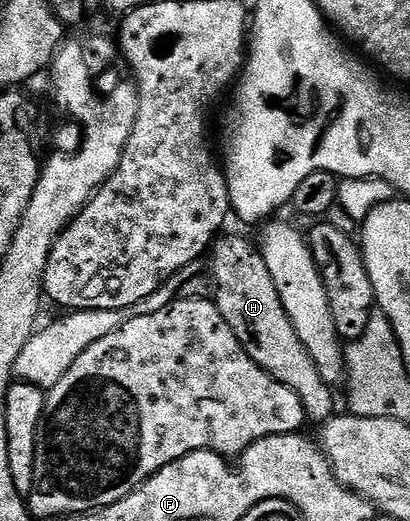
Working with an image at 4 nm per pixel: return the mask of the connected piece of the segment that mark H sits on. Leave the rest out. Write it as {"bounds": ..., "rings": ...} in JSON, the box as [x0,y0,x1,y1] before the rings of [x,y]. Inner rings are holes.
{"bounds":[211,237,335,423],"rings":[[[224,237],[211,249],[211,285],[215,293],[217,289],[215,304],[223,319],[227,319],[231,331],[235,331],[249,358],[292,394],[308,420],[309,417],[316,423],[331,420],[335,416],[334,390],[323,383],[319,367],[315,367],[311,355],[307,355],[307,347],[299,343],[299,335],[295,335],[295,327],[291,327],[291,319],[279,299],[279,291],[275,291],[275,279],[271,279],[271,271],[267,271],[267,263],[261,258],[260,248],[241,237]]]}

